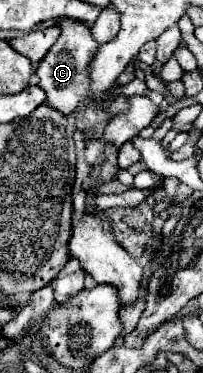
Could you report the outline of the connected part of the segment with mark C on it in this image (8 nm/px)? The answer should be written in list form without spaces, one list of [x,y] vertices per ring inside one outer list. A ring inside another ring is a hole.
[[[62,19],[58,25],[62,27],[58,43],[54,43],[48,55],[40,61],[36,73],[40,77],[40,87],[44,87],[46,91],[46,105],[64,115],[70,115],[78,107],[78,103],[82,103],[84,97],[88,95],[88,87],[90,87],[88,67],[92,55],[98,49],[98,43],[92,39],[92,33],[86,23]]]

